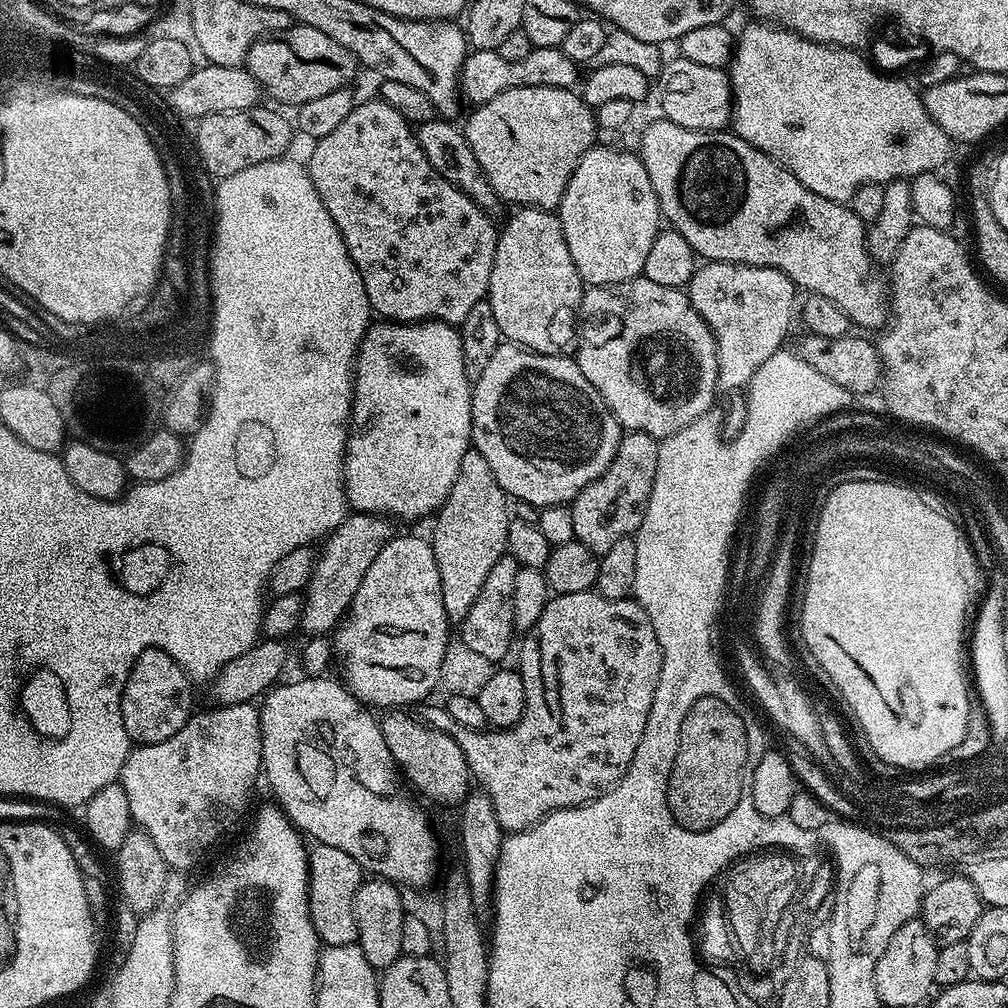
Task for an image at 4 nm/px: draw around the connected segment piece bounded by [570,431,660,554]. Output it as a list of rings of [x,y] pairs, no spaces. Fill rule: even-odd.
[[[625,431],[621,435],[620,445],[608,469],[586,485],[570,505],[577,540],[599,554],[610,550],[618,538],[632,536],[638,531],[650,502],[650,490],[658,470],[659,449],[657,437],[645,432]]]

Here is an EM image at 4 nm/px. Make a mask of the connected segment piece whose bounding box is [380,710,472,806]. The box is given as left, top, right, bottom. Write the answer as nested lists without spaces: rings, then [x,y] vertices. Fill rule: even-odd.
[[[389,711],[383,715],[380,723],[386,746],[389,746],[397,767],[403,772],[405,779],[409,779],[426,797],[444,804],[459,805],[469,793],[472,780],[464,751],[451,735],[436,731],[404,712],[407,711]]]

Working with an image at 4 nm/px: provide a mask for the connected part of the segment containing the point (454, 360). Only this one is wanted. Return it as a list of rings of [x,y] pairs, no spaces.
[[[422,320],[415,324],[376,323],[364,331],[354,361],[352,419],[348,425],[348,444],[344,448],[344,494],[355,511],[387,516],[397,521],[398,519],[420,520],[423,516],[431,517],[444,505],[450,494],[450,486],[454,486],[454,478],[458,478],[458,466],[462,466],[462,454],[466,454],[472,444],[472,384],[466,374],[460,333],[453,325],[441,320]]]

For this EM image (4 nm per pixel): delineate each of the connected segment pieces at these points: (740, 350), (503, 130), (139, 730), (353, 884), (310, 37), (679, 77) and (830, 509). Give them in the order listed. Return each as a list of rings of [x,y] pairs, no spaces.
[[[721,260],[704,262],[697,267],[692,281],[686,285],[688,301],[712,328],[718,350],[718,374],[724,372],[724,380],[744,380],[750,383],[753,374],[775,352],[781,351],[784,335],[794,320],[794,309],[798,304],[798,289],[794,281],[782,270],[749,264],[727,264]]]
[[[526,86],[518,90],[506,90],[506,94],[498,94],[490,98],[490,102],[477,104],[471,109],[472,113],[468,116],[468,121],[462,124],[463,136],[468,140],[470,149],[478,158],[478,166],[484,172],[485,178],[490,186],[495,190],[501,201],[509,200],[512,206],[527,206],[530,208],[546,208],[556,210],[560,207],[560,199],[578,166],[578,162],[585,156],[589,150],[597,143],[598,129],[596,126],[596,114],[593,109],[588,107],[584,101],[583,95],[579,91],[570,88],[551,88],[550,86]]]
[[[147,648],[132,663],[126,686],[120,695],[122,722],[126,726],[129,741],[139,746],[166,742],[166,738],[174,738],[174,734],[182,730],[188,717],[193,715],[192,687],[193,681],[184,667],[174,662],[170,654],[166,654],[161,648]]]
[[[313,843],[308,848],[308,909],[310,922],[321,945],[352,946],[357,943],[358,926],[354,922],[354,894],[362,879],[360,864],[338,850],[338,846]]]
[[[293,23],[292,27],[270,36],[263,36],[261,40],[255,40],[248,51],[246,69],[262,86],[265,93],[268,92],[276,100],[284,104],[299,106],[310,102],[314,98],[322,98],[322,94],[334,94],[339,88],[348,88],[351,80],[356,76],[358,61],[347,48],[343,48],[334,38],[326,38],[322,30],[314,30],[314,26]]]
[[[675,58],[660,72],[660,108],[663,119],[674,122],[678,126],[686,126],[686,130],[702,130],[703,132],[722,132],[732,122],[732,82],[729,73],[714,66],[698,66],[698,62],[690,62],[683,58]]]
[[[891,479],[882,481],[846,481],[833,489],[824,500],[820,514],[814,521],[816,537],[812,540],[812,557],[808,560],[808,581],[804,584],[804,601],[800,604],[800,636],[804,639],[804,644],[808,647],[809,654],[820,663],[821,670],[832,679],[833,686],[840,691],[841,698],[848,703],[849,710],[856,715],[856,720],[860,723],[860,728],[864,731],[864,736],[868,739],[869,746],[876,751],[877,758],[885,760],[888,764],[893,764],[896,768],[928,768],[935,762],[935,760],[943,761],[947,752],[962,742],[963,736],[967,733],[967,714],[970,709],[970,702],[967,701],[967,690],[970,687],[970,676],[966,671],[966,628],[964,632],[964,623],[966,623],[967,620],[969,623],[970,620],[970,612],[968,616],[968,607],[970,607],[972,603],[975,605],[978,597],[981,595],[980,573],[982,573],[982,568],[980,564],[977,563],[972,545],[970,545],[967,535],[962,531],[961,525],[959,528],[959,526],[956,525],[946,513],[939,512],[936,508],[931,508],[922,497],[916,495],[915,492],[912,489],[907,488],[906,485],[894,483],[896,482],[893,482]]]

